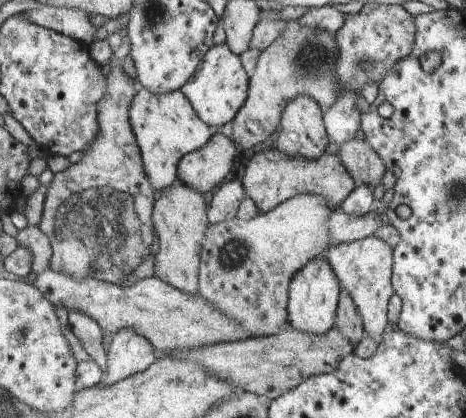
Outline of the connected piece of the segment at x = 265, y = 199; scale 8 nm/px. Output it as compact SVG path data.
M276 146L256 153L244 166L242 177L247 196L254 200L260 213L270 212L285 200L308 193L322 195L334 210L340 209L358 185L338 154L326 152L319 159L291 157Z

